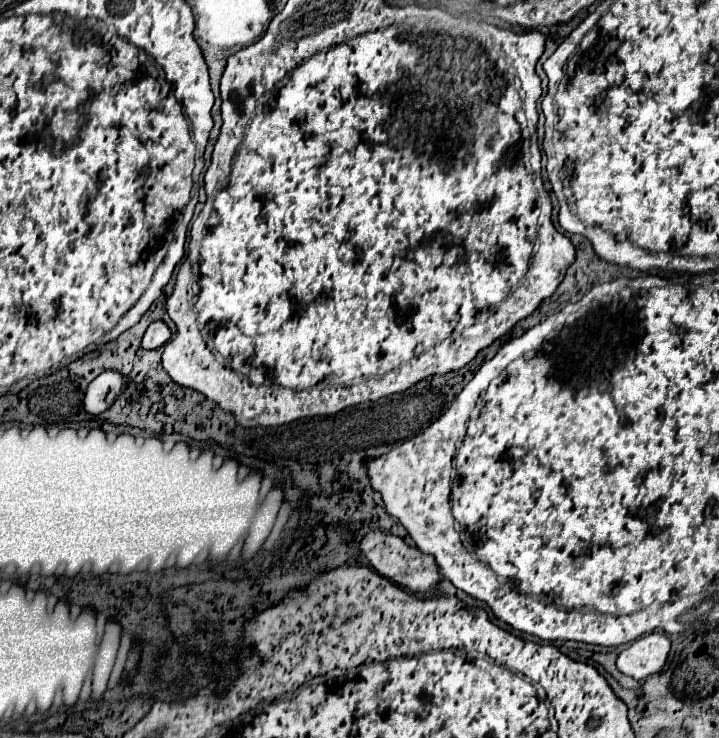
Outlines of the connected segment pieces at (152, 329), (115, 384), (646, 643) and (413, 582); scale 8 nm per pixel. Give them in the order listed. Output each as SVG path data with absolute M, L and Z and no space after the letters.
M154 321L154 323L146 329L140 347L142 347L142 349L158 349L158 347L162 347L168 339L170 339L170 329L168 329L168 325L166 325L164 321Z
M116 371L100 373L86 389L84 411L90 415L104 413L114 403L114 399L122 391L122 387L124 387L124 377L120 373L116 373Z
M650 633L636 639L618 655L618 669L634 679L644 679L658 673L668 657L670 639L662 633Z
M370 531L362 541L360 541L360 551L364 553L364 557L370 561L370 565L386 579L398 583L398 585L404 585L408 587L410 591L426 591L434 585L440 583L440 573L436 569L436 563L434 563L434 557L432 555L426 555L422 551L418 551L416 547L410 547L406 545L400 537L396 535L390 535L390 533L384 533L384 531Z

